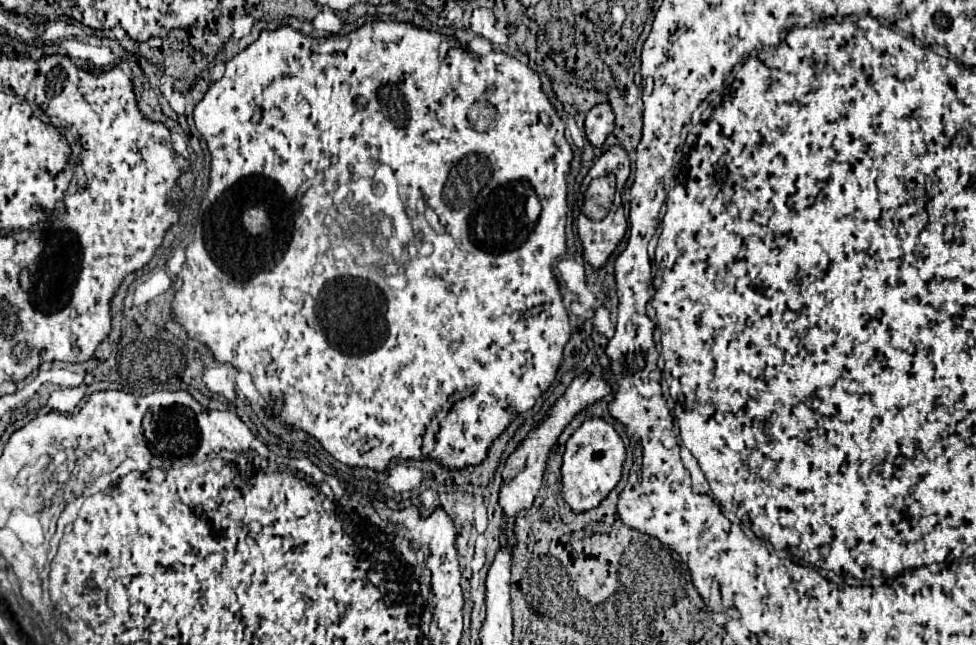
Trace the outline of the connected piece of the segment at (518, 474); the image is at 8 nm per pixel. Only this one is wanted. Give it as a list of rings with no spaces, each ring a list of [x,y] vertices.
[[[583,372],[581,376],[577,376],[569,384],[569,388],[563,392],[563,396],[545,412],[543,420],[535,428],[531,428],[527,438],[523,438],[519,442],[519,446],[513,450],[513,454],[507,456],[503,472],[501,472],[503,482],[501,482],[501,490],[499,490],[499,504],[501,504],[503,512],[505,512],[505,526],[509,530],[513,530],[515,516],[521,510],[529,510],[533,506],[533,500],[535,500],[535,496],[537,496],[537,492],[541,488],[541,478],[543,478],[543,472],[545,472],[547,458],[549,458],[551,448],[555,446],[557,438],[565,430],[565,426],[575,418],[577,412],[581,412],[589,404],[597,402],[599,398],[607,396],[609,392],[611,392],[611,388],[607,386],[607,382],[603,382],[601,378],[595,378],[595,376],[587,374],[587,372]]]

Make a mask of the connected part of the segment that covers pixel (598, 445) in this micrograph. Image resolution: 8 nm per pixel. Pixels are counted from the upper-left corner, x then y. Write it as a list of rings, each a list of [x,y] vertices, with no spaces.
[[[601,418],[585,420],[567,440],[563,466],[561,466],[561,496],[571,506],[573,512],[587,512],[615,488],[621,478],[621,468],[625,460],[625,446],[619,434]]]

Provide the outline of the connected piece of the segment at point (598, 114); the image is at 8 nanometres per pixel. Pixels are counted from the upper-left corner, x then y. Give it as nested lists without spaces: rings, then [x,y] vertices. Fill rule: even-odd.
[[[597,104],[589,110],[587,118],[585,118],[585,134],[587,134],[587,142],[591,146],[601,148],[603,142],[607,140],[607,136],[613,132],[613,112],[609,104]]]

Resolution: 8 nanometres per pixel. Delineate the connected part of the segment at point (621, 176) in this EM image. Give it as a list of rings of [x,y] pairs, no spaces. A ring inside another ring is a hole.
[[[621,146],[609,148],[589,170],[591,178],[603,178],[607,174],[615,174],[617,182],[625,182],[629,176],[629,158]]]

